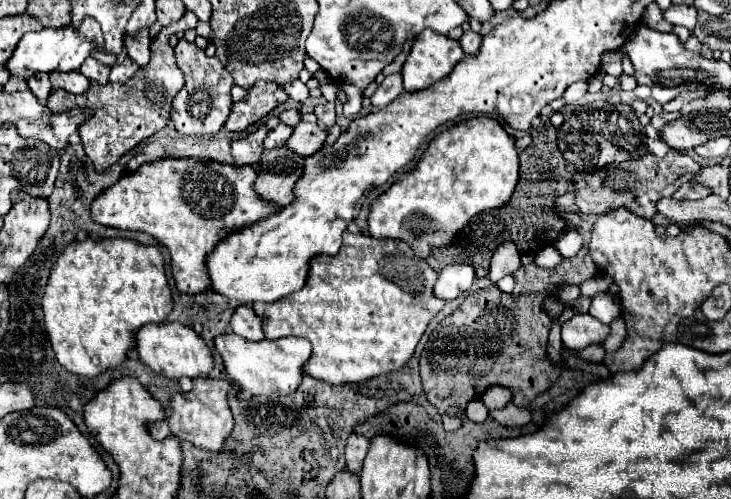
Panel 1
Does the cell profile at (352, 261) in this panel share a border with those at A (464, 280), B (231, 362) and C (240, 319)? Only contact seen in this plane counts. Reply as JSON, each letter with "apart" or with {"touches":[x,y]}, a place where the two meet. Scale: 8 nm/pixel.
{"A":{"touches":[433,291]},"B":{"touches":[297,336]},"C":{"touches":[261,318]}}

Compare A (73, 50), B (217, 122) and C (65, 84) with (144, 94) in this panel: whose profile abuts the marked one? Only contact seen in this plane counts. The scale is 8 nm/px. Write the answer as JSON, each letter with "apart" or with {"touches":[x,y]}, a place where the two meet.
{"A":"apart","B":{"touches":[182,86]},"C":{"touches":[88,88]}}

